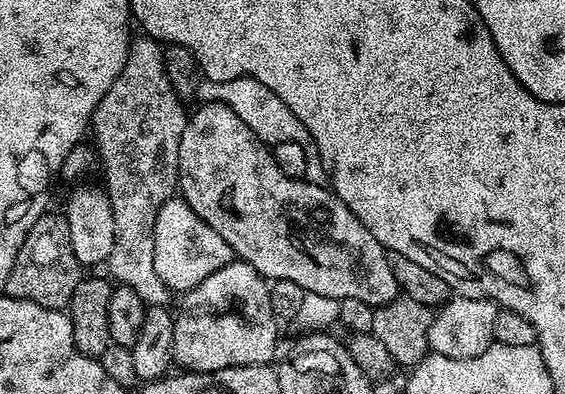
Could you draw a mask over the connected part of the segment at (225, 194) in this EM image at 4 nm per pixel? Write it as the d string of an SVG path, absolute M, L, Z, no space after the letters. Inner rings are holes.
M207 101L198 104L198 106L194 113L192 110L188 114L183 127L183 139L179 139L179 163L177 164L179 193L195 211L195 215L199 215L199 219L203 219L203 223L207 223L207 227L211 227L211 231L215 231L227 243L227 247L231 247L234 258L238 262L246 261L257 272L258 278L268 279L270 282L291 279L291 283L299 283L299 287L303 287L306 294L312 295L314 298L330 297L333 303L339 303L343 299L363 299L363 303L376 307L391 303L398 297L397 280L387 263L387 250L379 243L379 239L375 239L375 235L371 235L371 231L367 231L367 227L363 227L363 223L359 223L356 215L334 193L325 185L313 185L306 179L283 175L283 171L279 171L279 163L275 163L270 146L256 137L247 127L247 123L243 123L243 119L239 119L239 115L235 115L235 111L231 111L231 107L227 107L221 101Z

